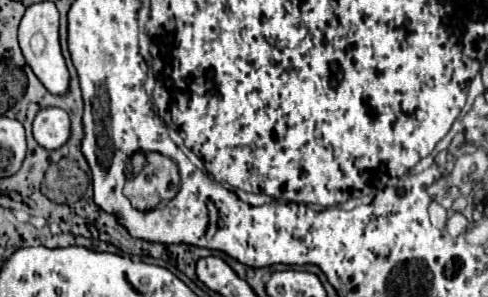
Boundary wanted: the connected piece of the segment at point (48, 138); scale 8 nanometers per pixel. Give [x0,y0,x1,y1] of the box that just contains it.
[33,108,71,150]

